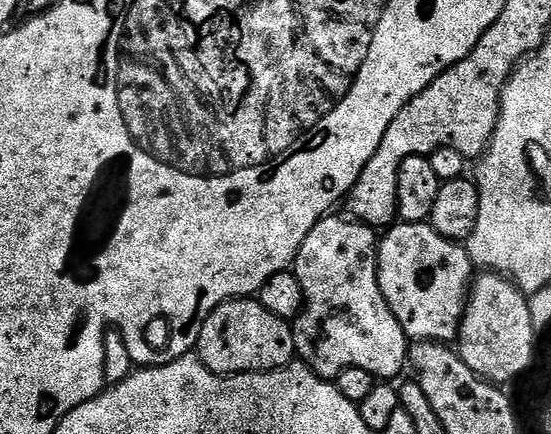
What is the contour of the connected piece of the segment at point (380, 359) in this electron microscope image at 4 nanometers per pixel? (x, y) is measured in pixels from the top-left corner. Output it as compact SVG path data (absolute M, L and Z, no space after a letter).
M330 213L319 219L312 229L312 233L308 233L308 237L304 237L304 241L298 250L298 256L295 257L292 264L293 273L300 281L300 289L302 290L302 311L292 320L294 353L305 367L312 369L321 379L327 381L337 380L338 375L344 373L344 369L365 369L367 373L374 375L375 380L394 381L397 380L396 377L402 370L407 370L410 343L406 338L404 329L400 325L400 321L396 321L396 313L392 313L392 309L388 309L388 301L384 301L384 293L380 289L380 281L378 280L378 245L380 235L375 228L368 226L366 223L359 223L353 217L345 218L341 219L338 213Z

